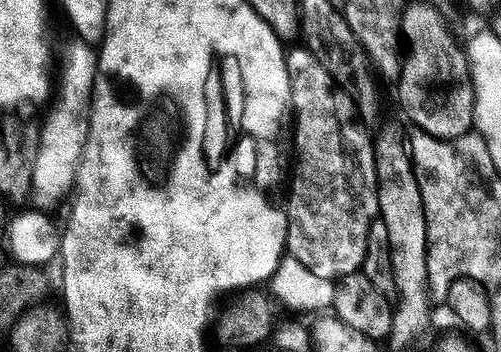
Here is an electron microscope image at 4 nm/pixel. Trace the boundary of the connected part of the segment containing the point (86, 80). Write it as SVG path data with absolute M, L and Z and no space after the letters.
M74 38L68 43L58 70L58 81L51 108L40 130L40 144L33 170L31 205L38 210L51 210L71 193L81 151L89 133L89 110L92 103L93 82L96 80L97 51L86 41Z

